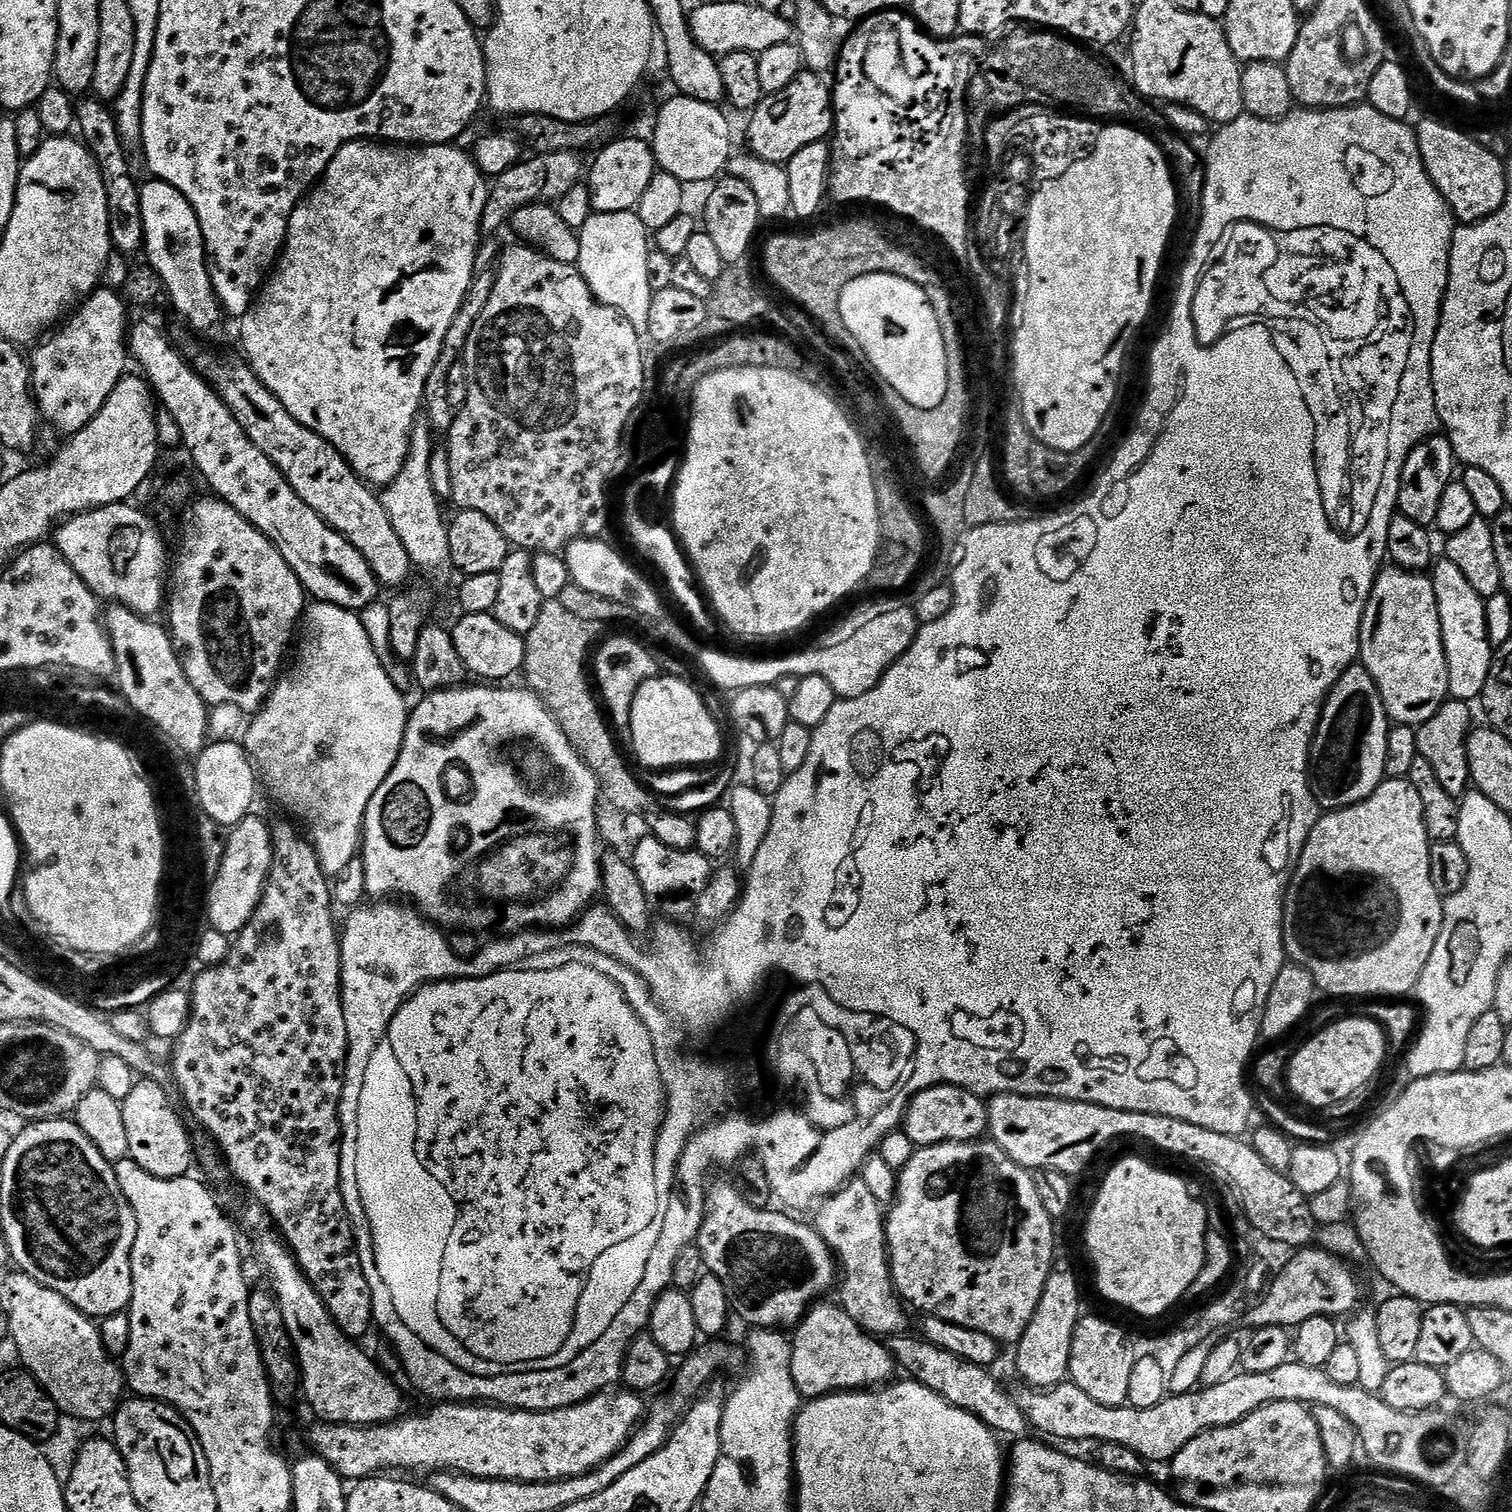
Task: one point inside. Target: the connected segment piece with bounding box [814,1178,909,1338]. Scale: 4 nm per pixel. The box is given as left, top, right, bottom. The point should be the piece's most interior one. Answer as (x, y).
(852, 1222)

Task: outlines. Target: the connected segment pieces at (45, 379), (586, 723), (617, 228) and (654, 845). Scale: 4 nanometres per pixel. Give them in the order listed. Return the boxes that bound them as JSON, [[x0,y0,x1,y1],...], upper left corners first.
[[30,287,130,437],[522,599,653,814],[578,211,653,333],[630,834,714,922]]

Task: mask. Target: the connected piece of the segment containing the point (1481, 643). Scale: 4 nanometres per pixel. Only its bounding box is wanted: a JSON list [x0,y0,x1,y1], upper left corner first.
[1430,558,1494,701]

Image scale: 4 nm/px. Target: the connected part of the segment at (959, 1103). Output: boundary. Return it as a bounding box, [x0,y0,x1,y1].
[902,1084,988,1148]

